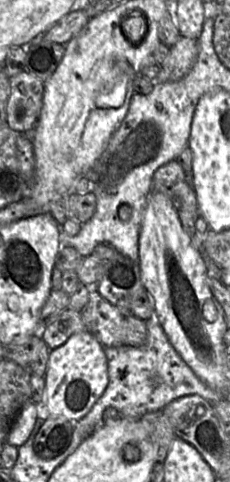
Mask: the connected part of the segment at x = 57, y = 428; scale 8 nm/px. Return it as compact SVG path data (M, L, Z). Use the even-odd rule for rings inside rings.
M49 415L39 428L34 441L35 454L43 459L53 459L70 445L74 423L60 415Z

